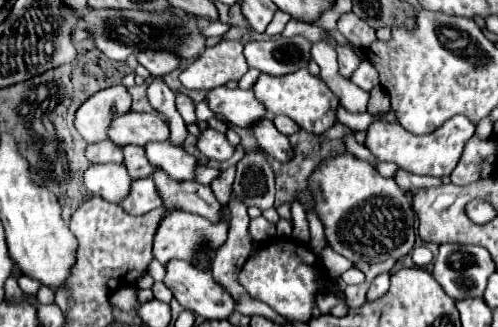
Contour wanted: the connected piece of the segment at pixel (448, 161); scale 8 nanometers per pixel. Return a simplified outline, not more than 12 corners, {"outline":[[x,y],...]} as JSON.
{"outline":[[464,116],[430,134],[372,122],[364,146],[412,174],[456,168],[476,126]]}

